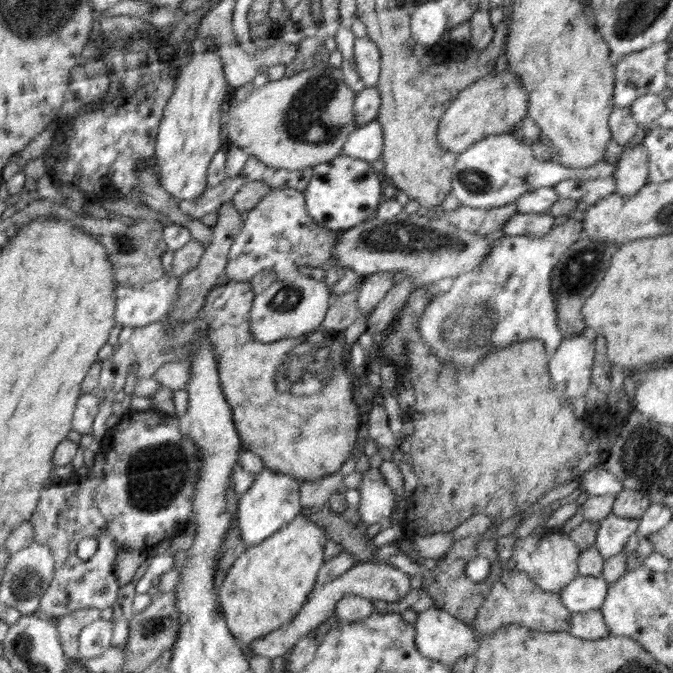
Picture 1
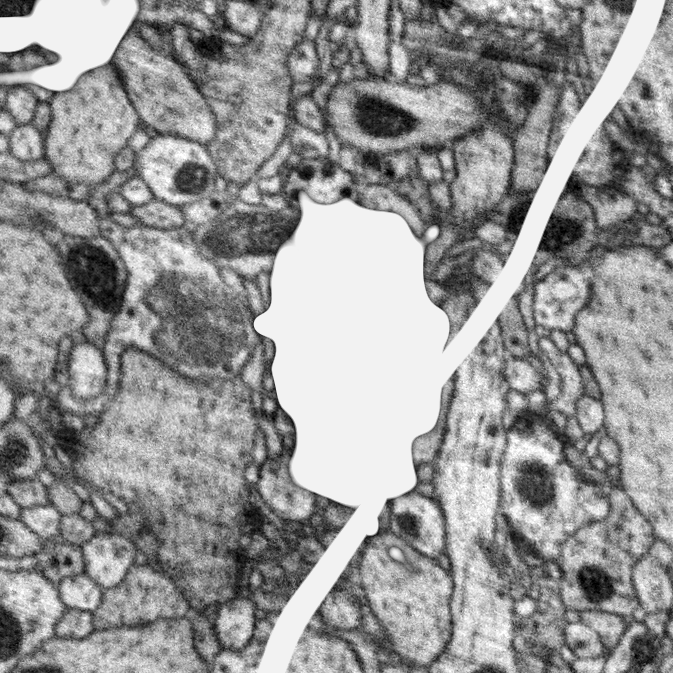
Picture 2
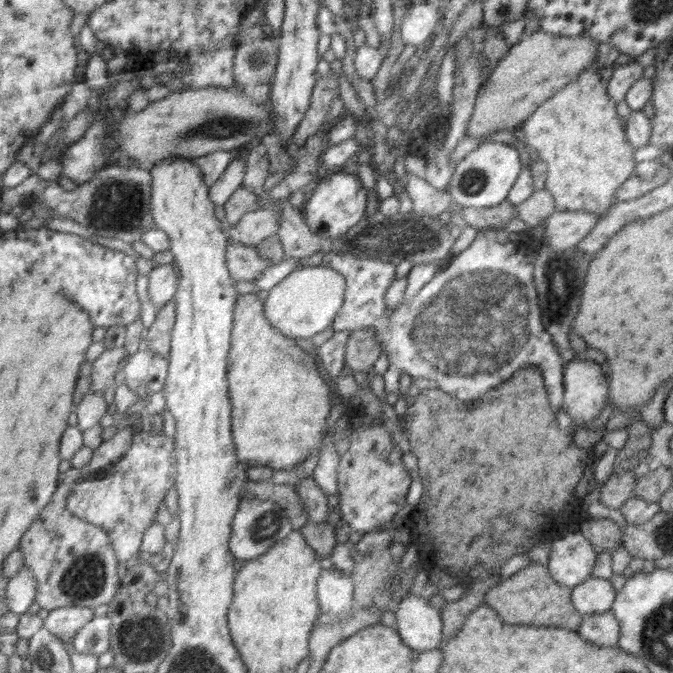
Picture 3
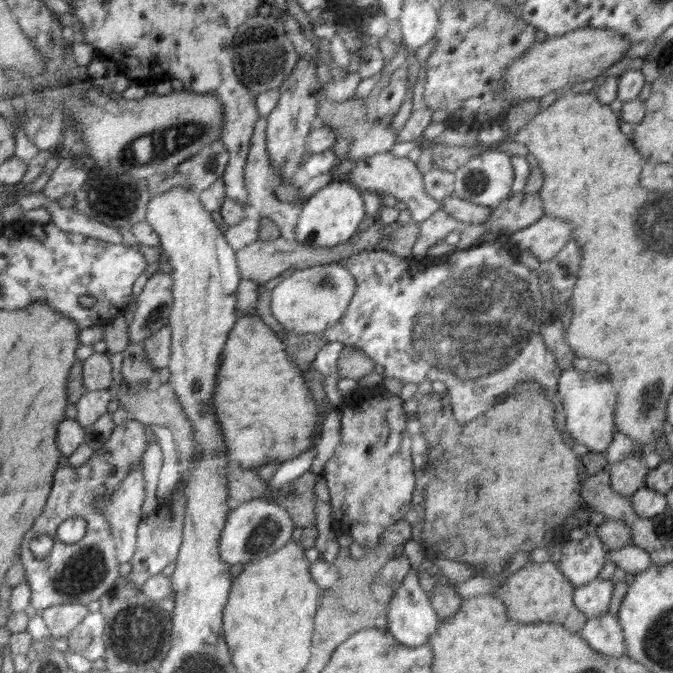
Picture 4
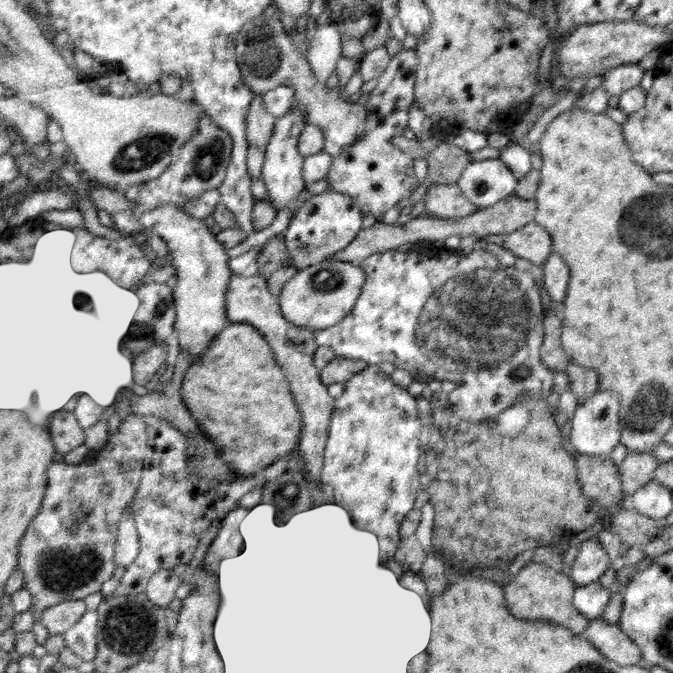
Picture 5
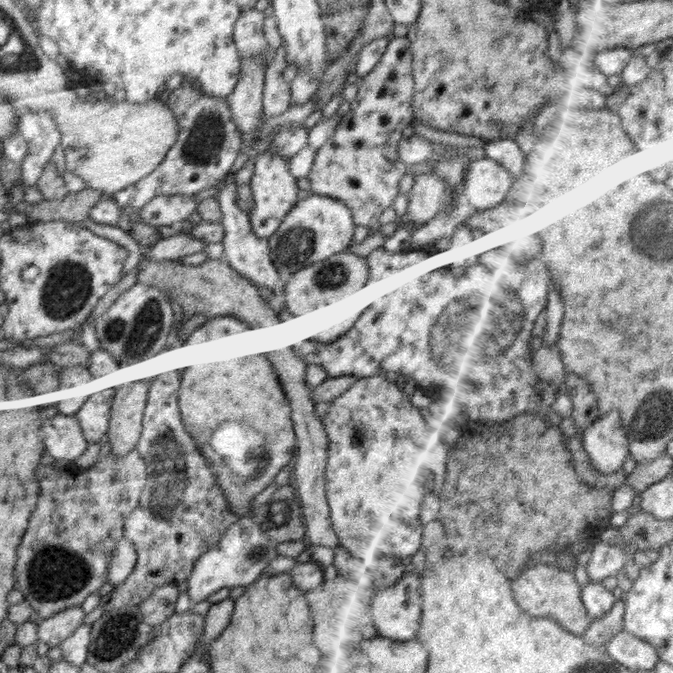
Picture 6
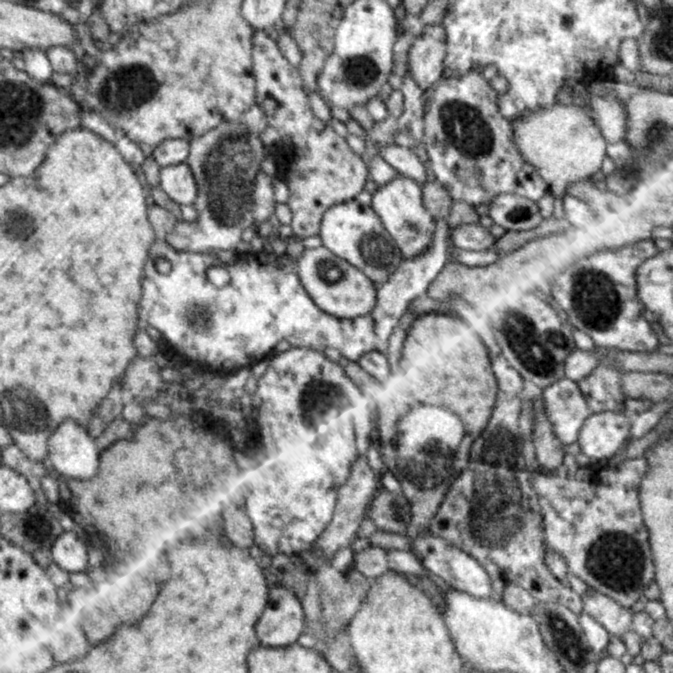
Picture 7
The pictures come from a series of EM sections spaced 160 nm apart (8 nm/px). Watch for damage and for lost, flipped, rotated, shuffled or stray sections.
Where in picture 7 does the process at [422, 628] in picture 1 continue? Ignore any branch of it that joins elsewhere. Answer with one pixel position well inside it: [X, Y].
[281, 623]

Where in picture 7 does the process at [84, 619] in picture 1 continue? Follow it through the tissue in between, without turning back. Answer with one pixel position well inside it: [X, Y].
[610, 616]

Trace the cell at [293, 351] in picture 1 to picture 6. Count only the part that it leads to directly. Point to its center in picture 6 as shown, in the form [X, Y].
[230, 401]

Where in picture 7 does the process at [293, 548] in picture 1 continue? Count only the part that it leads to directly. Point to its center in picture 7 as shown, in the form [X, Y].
[403, 648]

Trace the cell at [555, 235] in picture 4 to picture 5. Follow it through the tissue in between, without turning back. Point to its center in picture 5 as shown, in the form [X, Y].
[532, 243]

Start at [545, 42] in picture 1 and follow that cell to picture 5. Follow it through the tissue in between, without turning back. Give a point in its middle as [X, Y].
[644, 339]

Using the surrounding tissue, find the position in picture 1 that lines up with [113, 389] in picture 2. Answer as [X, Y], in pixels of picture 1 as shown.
[552, 393]

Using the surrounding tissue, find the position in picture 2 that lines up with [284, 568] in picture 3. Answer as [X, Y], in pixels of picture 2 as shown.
[398, 573]

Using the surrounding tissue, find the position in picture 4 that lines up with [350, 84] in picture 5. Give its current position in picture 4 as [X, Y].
[350, 84]

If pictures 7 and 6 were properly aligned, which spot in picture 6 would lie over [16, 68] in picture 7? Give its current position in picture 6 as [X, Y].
[661, 58]

